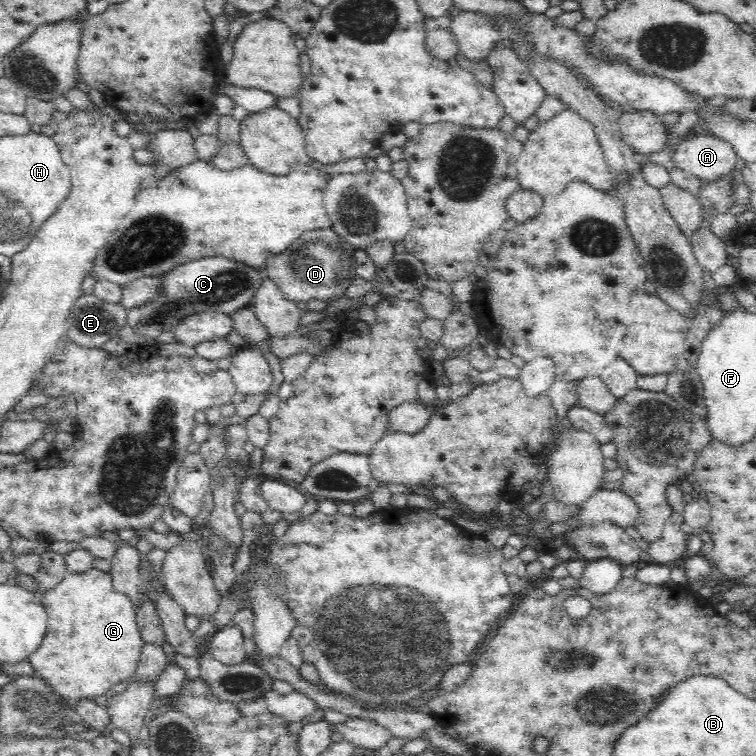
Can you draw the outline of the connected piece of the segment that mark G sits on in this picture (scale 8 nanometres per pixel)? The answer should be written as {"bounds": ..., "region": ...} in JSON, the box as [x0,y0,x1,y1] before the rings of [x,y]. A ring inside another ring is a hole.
{"bounds":[30,567,145,705],"region":[[[92,567],[66,576],[41,595],[48,615],[42,646],[30,654],[37,676],[46,681],[70,705],[82,698],[94,699],[122,680],[130,680],[145,645],[137,627],[137,609],[130,598],[114,591],[109,572]]]}

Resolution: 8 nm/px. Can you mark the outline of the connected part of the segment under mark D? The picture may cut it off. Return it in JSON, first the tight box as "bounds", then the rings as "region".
{"bounds":[265,229,356,302],"region":[[[334,229],[312,230],[302,234],[284,252],[270,255],[265,269],[267,277],[292,302],[308,300],[336,300],[340,298],[352,280],[356,278],[356,248],[348,244]]]}

